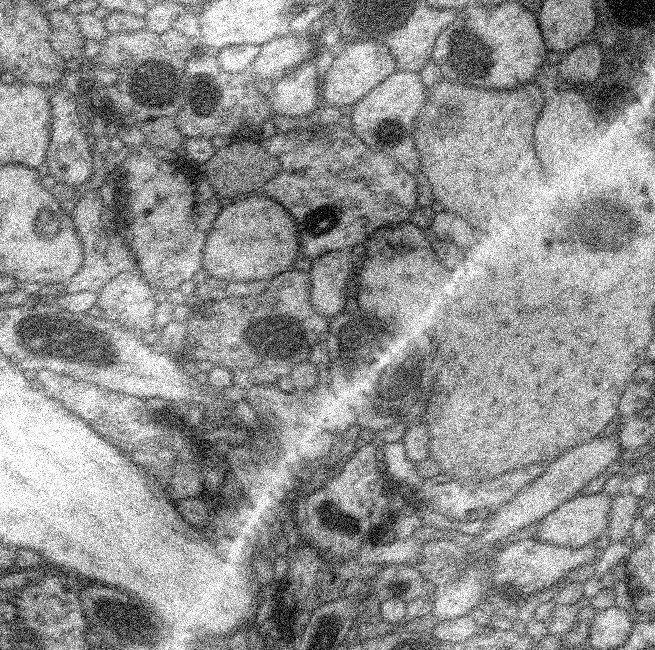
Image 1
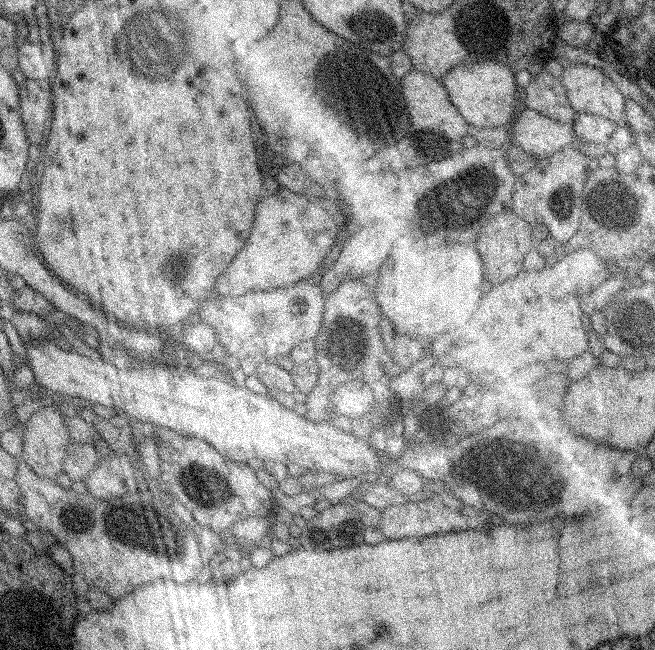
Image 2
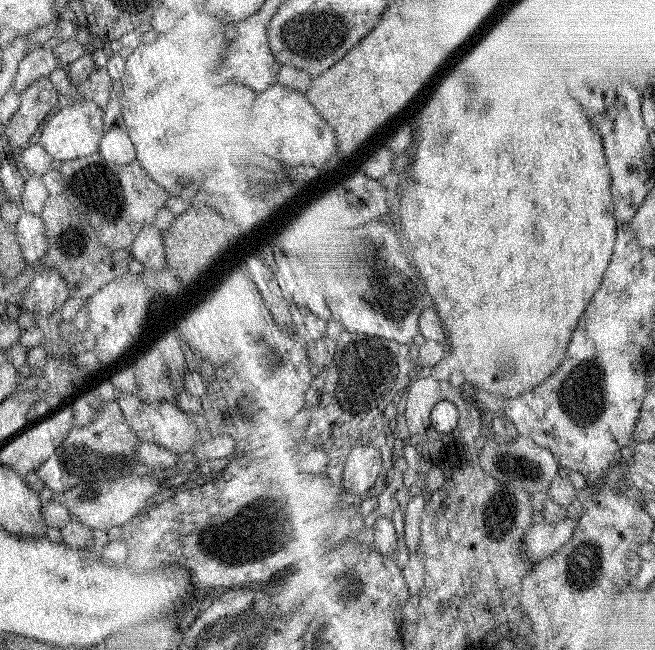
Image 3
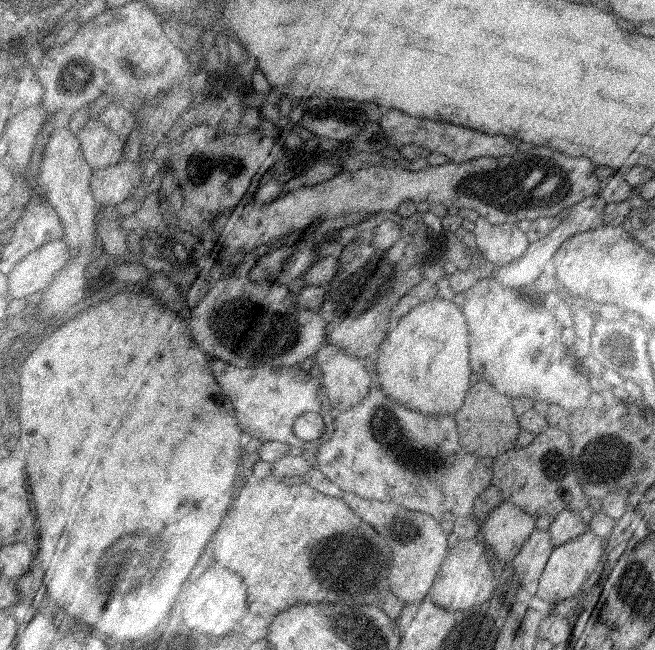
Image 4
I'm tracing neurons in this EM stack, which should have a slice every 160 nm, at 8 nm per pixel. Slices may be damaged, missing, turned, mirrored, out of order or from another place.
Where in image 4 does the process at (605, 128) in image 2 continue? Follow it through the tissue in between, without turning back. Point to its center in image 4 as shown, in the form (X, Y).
(565, 525)

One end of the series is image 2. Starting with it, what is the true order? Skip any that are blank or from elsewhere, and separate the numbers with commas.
2, 4, 1, 3

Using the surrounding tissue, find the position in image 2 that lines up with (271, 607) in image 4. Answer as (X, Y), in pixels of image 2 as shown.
(291, 11)

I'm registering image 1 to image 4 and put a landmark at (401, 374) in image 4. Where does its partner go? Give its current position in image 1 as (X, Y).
(285, 241)

